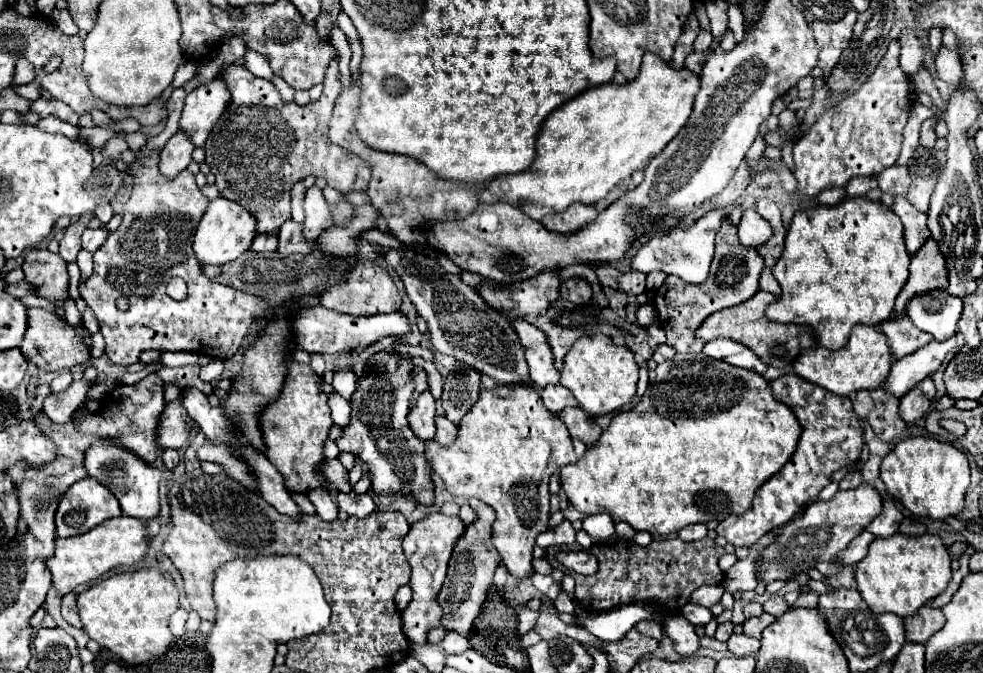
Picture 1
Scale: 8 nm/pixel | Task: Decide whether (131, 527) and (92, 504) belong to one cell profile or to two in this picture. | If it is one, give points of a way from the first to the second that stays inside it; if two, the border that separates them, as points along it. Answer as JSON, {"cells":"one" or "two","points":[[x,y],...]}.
{"cells":"two","points":[[57,538],[71,538],[85,534],[93,530],[98,524],[102,524],[102,522],[110,518],[121,516],[123,513]]}

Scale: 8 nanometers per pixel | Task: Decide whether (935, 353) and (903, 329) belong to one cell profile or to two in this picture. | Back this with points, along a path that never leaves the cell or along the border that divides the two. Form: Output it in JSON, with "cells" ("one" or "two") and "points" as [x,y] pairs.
{"cells":"two","points":[[893,360],[901,360],[902,358],[912,355],[914,354],[914,352],[917,352],[919,349],[922,349],[924,346],[926,346]]}

